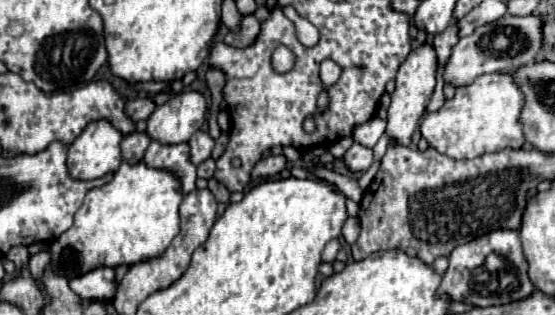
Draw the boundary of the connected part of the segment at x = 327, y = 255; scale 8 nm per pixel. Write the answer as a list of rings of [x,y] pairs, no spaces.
[[[331,239],[327,245],[325,245],[325,249],[323,249],[323,261],[329,261],[329,263],[333,263],[335,261],[335,257],[337,257],[337,253],[339,253],[339,249],[341,249],[341,243],[339,243],[339,239]]]

